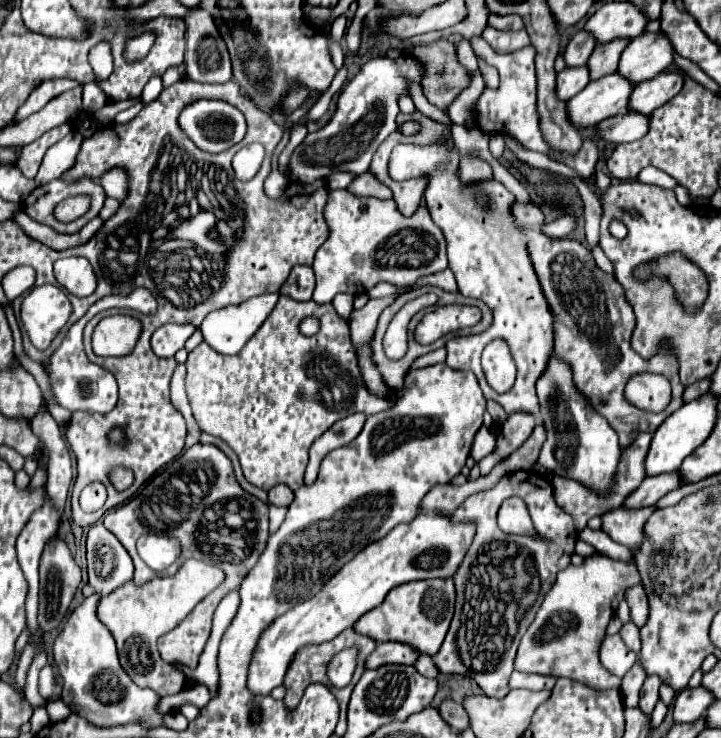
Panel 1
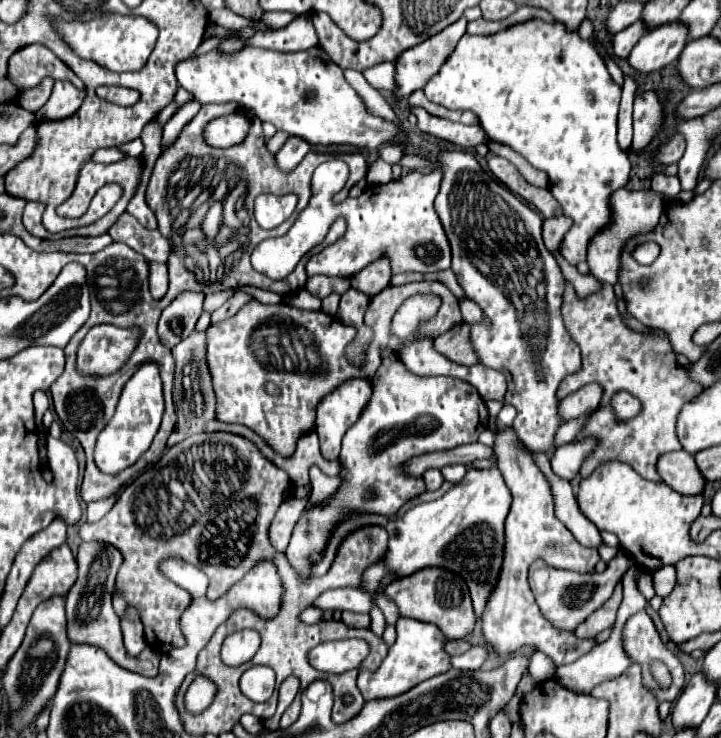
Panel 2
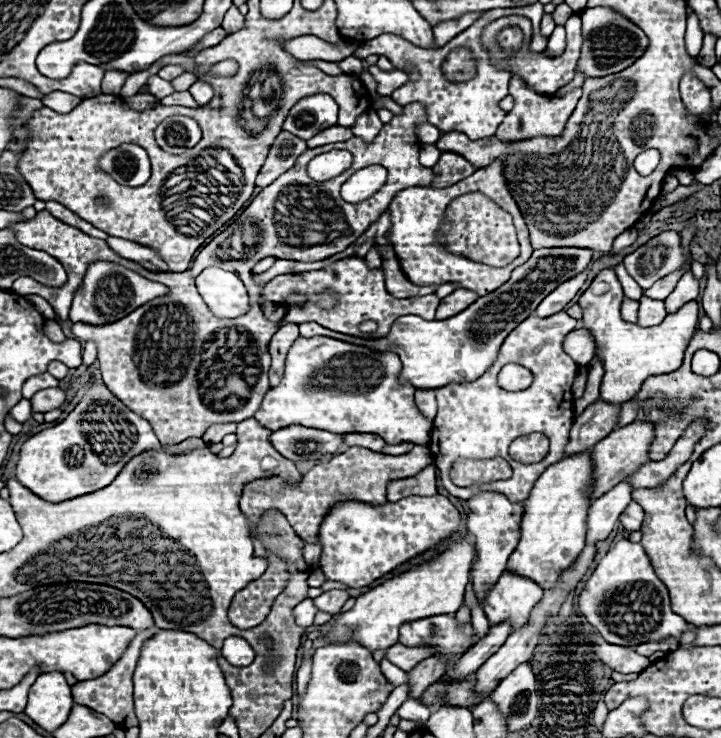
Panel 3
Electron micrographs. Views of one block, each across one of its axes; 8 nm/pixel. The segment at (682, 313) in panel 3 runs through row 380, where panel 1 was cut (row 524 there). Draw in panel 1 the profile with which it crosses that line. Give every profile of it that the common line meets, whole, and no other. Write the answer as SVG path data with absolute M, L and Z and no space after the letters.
M616 508L602 516L602 530L618 544L628 548L638 546L642 542L642 526L650 518L654 508L640 508L640 510L624 510Z

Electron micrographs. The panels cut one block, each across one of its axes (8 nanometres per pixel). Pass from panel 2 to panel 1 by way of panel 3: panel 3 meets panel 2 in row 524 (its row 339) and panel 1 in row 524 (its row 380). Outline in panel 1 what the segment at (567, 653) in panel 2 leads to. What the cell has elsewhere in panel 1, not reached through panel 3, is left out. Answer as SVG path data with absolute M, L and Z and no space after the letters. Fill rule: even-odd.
M514 470L502 476L494 488L466 498L450 520L474 522L476 534L454 574L454 618L442 648L432 660L440 674L468 676L476 680L486 696L504 698L510 692L508 678L514 670L518 642L534 620L556 574L570 566L578 532L570 516L556 504L550 480L542 474L534 474L534 470ZM510 496L518 496L526 502L536 530L534 536L510 536L498 528L498 510Z

